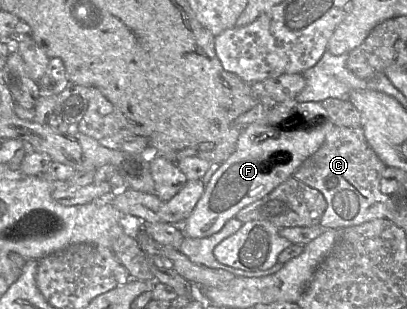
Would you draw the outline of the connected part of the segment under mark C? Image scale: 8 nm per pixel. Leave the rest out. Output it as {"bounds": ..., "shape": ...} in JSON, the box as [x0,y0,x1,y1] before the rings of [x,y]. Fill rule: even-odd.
{"bounds":[292,125,387,229],"shape":[[[333,125],[320,147],[299,165],[292,176],[317,189],[324,196],[326,209],[319,225],[324,229],[344,229],[361,225],[374,219],[385,218],[387,195],[380,190],[380,179],[385,168],[386,165],[366,141],[361,126],[345,127]]]}

